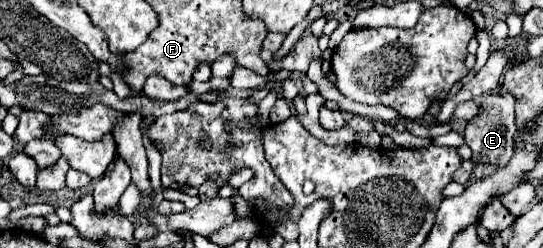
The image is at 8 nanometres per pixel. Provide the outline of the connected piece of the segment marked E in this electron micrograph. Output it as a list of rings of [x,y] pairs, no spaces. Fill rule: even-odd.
[[[497,89],[481,101],[481,113],[473,121],[469,121],[469,125],[465,129],[465,141],[473,151],[471,161],[475,165],[483,163],[483,165],[499,167],[499,163],[501,163],[501,167],[507,167],[507,163],[513,155],[513,135],[517,131],[513,101],[515,101],[515,97],[511,97],[505,89]]]

